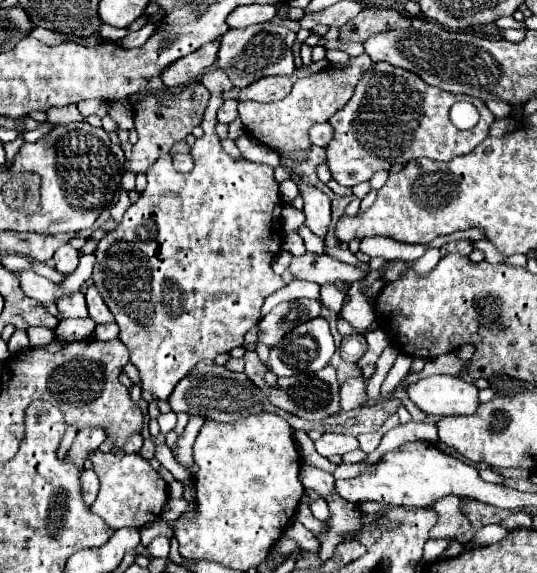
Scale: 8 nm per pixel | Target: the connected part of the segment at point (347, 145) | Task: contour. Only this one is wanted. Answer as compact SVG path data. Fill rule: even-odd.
M374 63L374 67L368 69L366 75L362 75L358 81L352 99L330 119L334 137L326 147L326 163L332 171L332 179L336 179L340 185L354 187L362 181L368 181L374 171L390 169L394 163L406 165L408 161L420 157L452 161L454 157L474 151L488 137L494 115L482 101L478 101L478 125L468 131L458 131L448 117L448 111L456 101L476 103L474 97L454 95L432 87L418 75L398 69L390 63ZM400 105L404 107L396 109Z

